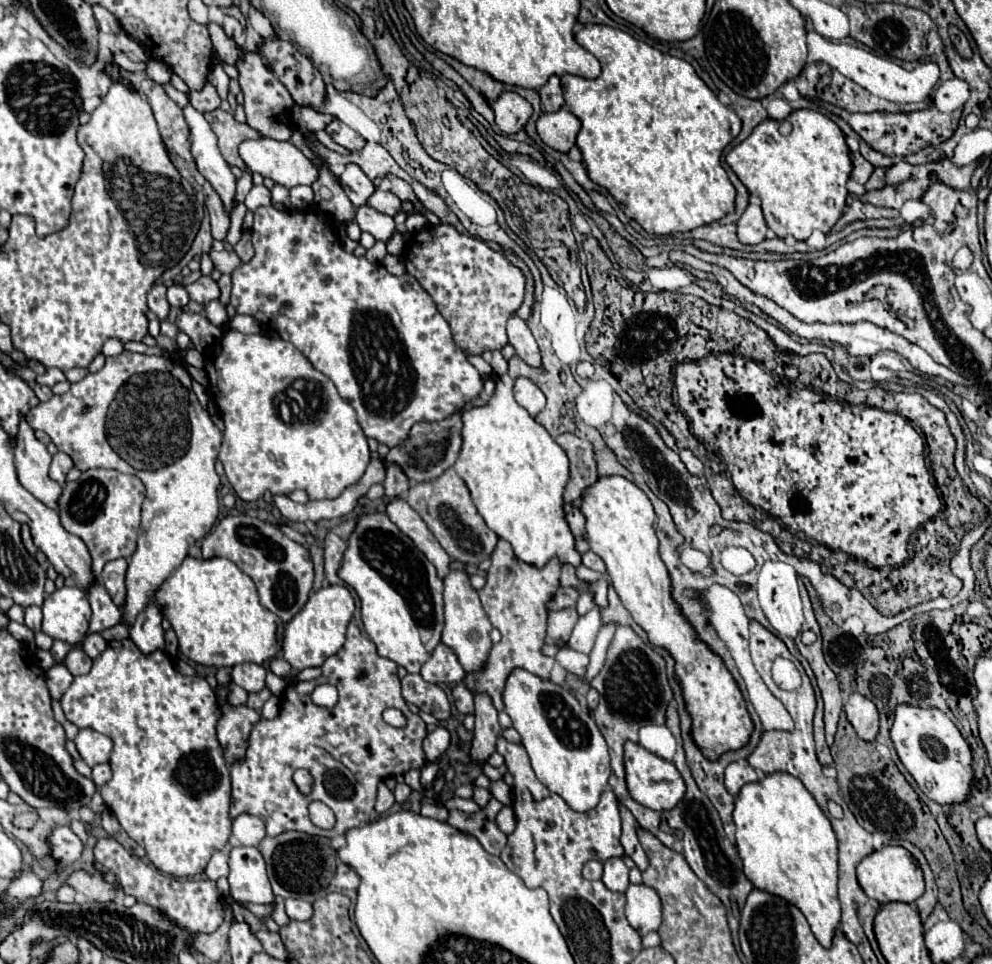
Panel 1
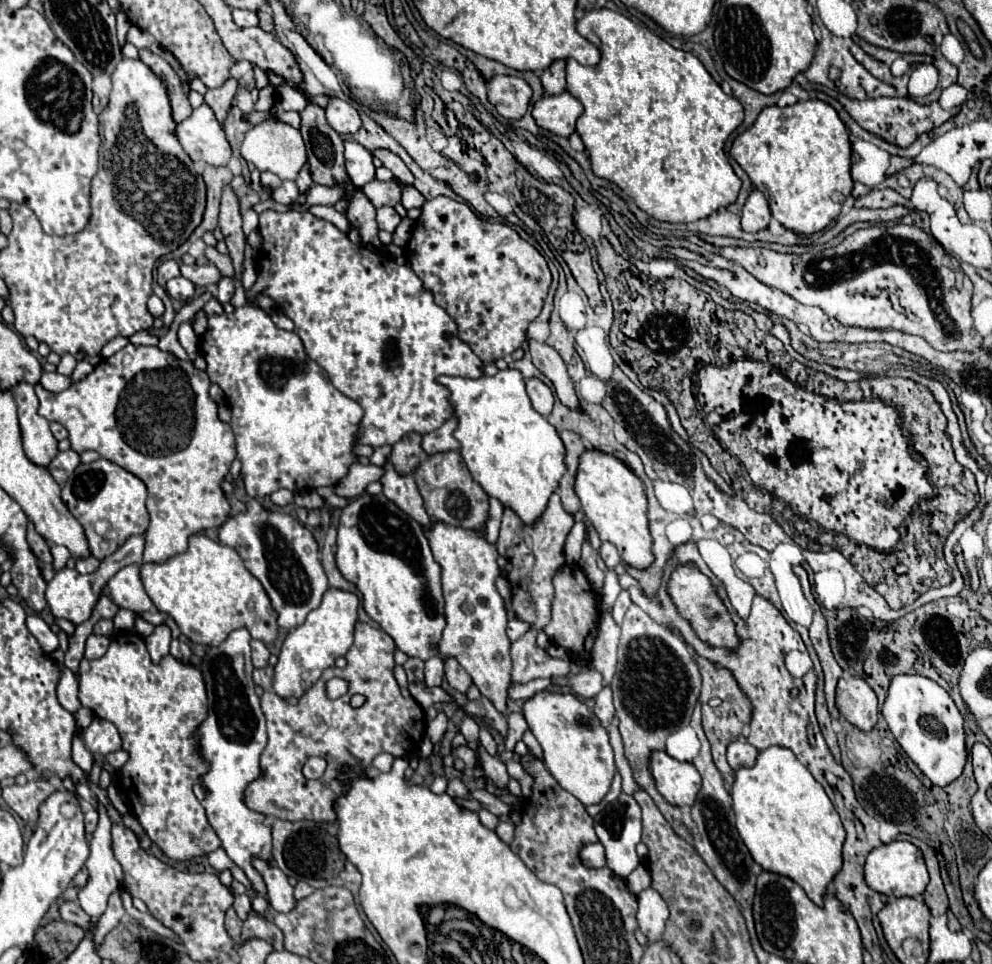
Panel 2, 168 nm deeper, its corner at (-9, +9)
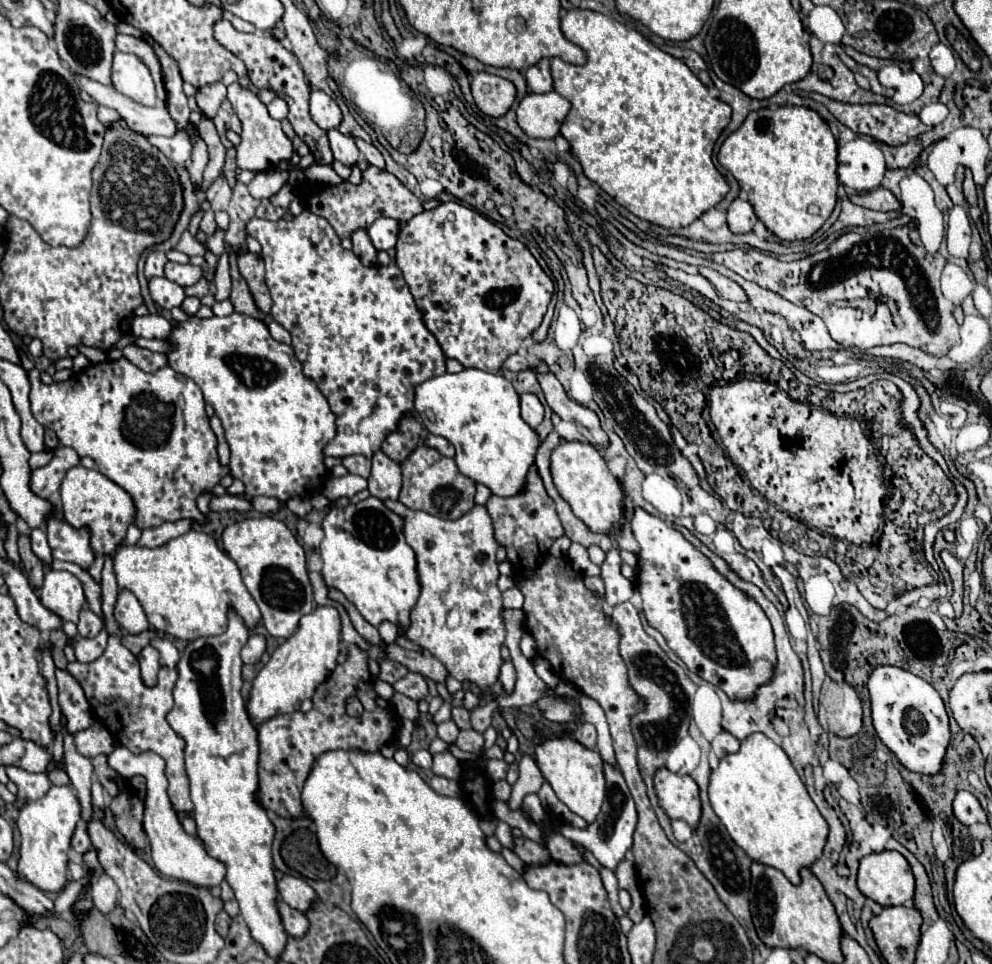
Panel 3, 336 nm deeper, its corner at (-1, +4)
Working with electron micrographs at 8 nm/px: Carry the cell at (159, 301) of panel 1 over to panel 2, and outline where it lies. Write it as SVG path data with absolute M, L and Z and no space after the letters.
M167 260L167 262L163 262L163 264L159 266L157 282L165 288L167 280L169 280L169 278L175 278L175 276L179 276L179 266L177 266L177 262L175 262L175 260Z

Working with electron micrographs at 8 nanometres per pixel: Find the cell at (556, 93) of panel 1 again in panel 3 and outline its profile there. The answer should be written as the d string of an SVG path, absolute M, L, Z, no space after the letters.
M541 59L533 67L529 67L525 71L525 79L527 79L527 85L529 85L529 89L533 93L549 93L553 89L553 79L551 79L551 71L549 71L549 59Z

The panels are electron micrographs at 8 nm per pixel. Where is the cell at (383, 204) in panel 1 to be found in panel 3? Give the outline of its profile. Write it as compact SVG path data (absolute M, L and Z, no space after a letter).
M369 165L361 173L359 185L341 181L339 185L327 185L327 187L303 191L303 193L305 193L305 209L315 215L325 217L335 227L341 239L351 237L357 229L369 229L371 223L379 217L393 217L397 221L409 221L413 215L423 213L423 203L419 197L415 197L395 175L373 165Z

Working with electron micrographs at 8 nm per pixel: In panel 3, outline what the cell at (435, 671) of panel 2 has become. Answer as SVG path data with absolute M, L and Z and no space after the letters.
M407 673L403 679L399 679L397 683L393 683L393 689L395 689L397 693L407 695L407 697L413 699L413 701L421 701L421 699L425 699L425 695L427 695L427 683L425 683L425 679L423 679L421 675L417 675L417 673Z

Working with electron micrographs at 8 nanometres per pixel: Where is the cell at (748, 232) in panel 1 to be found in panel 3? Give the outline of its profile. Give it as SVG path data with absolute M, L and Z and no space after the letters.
M737 197L727 209L727 225L733 233L749 233L757 223L757 215L747 199Z

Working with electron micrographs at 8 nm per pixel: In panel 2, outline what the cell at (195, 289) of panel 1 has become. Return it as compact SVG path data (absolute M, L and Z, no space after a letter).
M207 264L207 266L181 266L181 276L185 276L187 280L191 280L195 286L215 286L221 280L221 272L217 270L215 264Z

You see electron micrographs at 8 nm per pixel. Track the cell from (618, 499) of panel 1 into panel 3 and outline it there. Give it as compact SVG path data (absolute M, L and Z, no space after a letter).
M565 441L551 453L551 477L559 495L571 505L573 513L595 533L617 531L623 519L623 491L619 481L611 475L601 453L583 441Z

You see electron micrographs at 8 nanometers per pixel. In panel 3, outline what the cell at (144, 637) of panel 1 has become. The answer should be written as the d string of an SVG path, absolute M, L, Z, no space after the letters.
M147 645L141 655L139 655L139 663L141 663L141 679L147 687L157 685L157 671L159 671L159 651L153 649L151 645Z

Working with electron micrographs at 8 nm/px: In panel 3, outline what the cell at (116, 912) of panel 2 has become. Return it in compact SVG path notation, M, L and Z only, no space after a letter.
M101 873L93 881L93 885L91 885L91 899L93 899L95 907L101 913L113 911L113 907L117 905L117 885L113 883L113 879L109 879L109 875Z

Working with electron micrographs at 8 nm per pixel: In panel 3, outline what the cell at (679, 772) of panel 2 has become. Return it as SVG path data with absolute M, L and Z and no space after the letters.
M663 767L655 773L655 791L659 805L671 819L683 819L691 829L697 829L701 817L699 787L689 775L677 775Z

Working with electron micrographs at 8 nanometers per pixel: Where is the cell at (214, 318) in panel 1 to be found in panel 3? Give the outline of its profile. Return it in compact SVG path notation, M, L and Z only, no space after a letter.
M223 251L223 255L219 257L219 263L215 267L215 299L223 301L229 297L231 293L231 277L229 277L229 255L227 251Z

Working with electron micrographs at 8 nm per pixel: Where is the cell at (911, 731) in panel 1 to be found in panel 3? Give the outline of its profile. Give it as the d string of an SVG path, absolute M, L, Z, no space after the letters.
M881 665L881 667L875 667L869 673L867 689L869 689L869 697L871 697L873 727L875 727L877 735L879 735L879 739L897 755L897 759L901 761L901 765L907 767L909 771L923 773L923 775L935 775L935 773L939 773L945 749L949 745L949 719L947 719L947 711L945 711L943 699L933 689L933 685L927 683L927 681L923 681L921 677L917 677L917 675L901 669L901 667Z

